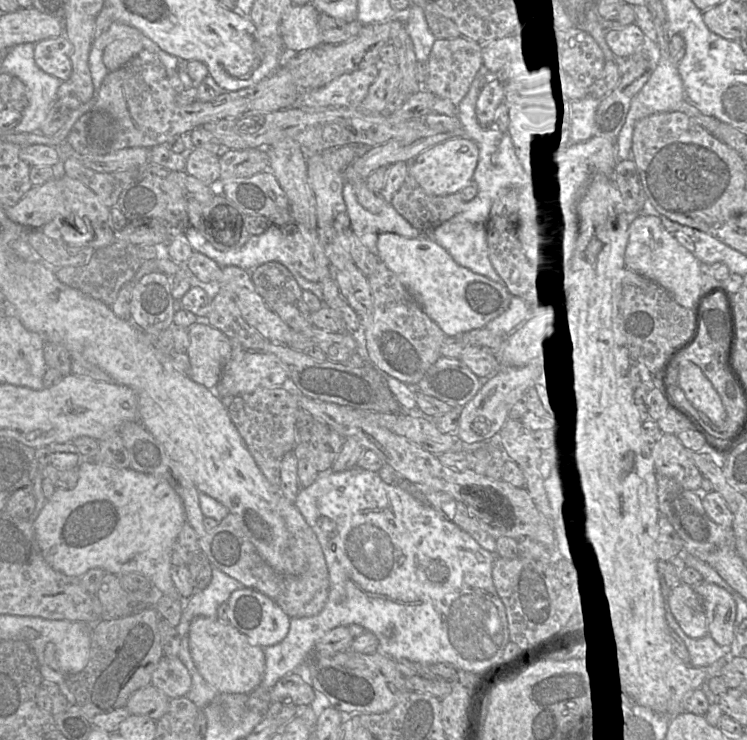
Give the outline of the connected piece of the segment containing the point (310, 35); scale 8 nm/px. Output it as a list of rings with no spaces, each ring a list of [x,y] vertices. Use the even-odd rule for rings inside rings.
[[[312,3],[293,4],[286,11],[280,24],[286,51],[301,52],[322,44],[318,17],[319,11]]]

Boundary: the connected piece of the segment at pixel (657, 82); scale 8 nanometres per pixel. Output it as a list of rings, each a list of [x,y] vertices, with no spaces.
[[[664,56],[659,58],[649,80],[633,100],[643,101],[643,105],[645,103],[646,109],[641,111],[642,118],[659,112],[680,111],[713,135],[721,124],[720,120],[703,114],[688,101],[677,64]]]

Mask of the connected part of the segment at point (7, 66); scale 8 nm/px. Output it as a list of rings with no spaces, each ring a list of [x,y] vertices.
[[[25,43],[9,49],[1,67],[2,73],[19,78],[25,85],[28,96],[28,106],[21,113],[21,121],[12,131],[12,133],[33,133],[39,131],[50,109],[56,102],[56,96],[62,81],[42,71],[34,60],[33,43]]]

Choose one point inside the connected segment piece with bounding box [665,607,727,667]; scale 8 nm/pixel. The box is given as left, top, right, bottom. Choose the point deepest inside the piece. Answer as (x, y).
(703, 652)

